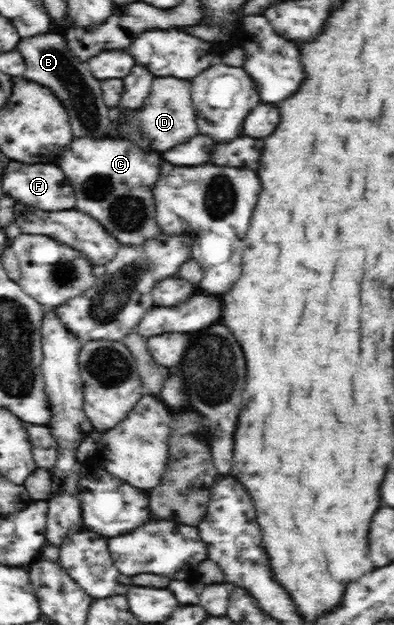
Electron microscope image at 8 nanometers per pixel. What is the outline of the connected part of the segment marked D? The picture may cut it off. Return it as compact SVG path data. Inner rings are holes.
M156 77L152 83L152 95L146 99L144 107L135 112L128 113L130 127L121 127L124 133L130 131L144 131L148 141L152 142L152 149L164 153L184 144L188 137L194 137L198 133L196 127L196 108L190 97L191 80L180 81L176 77Z

